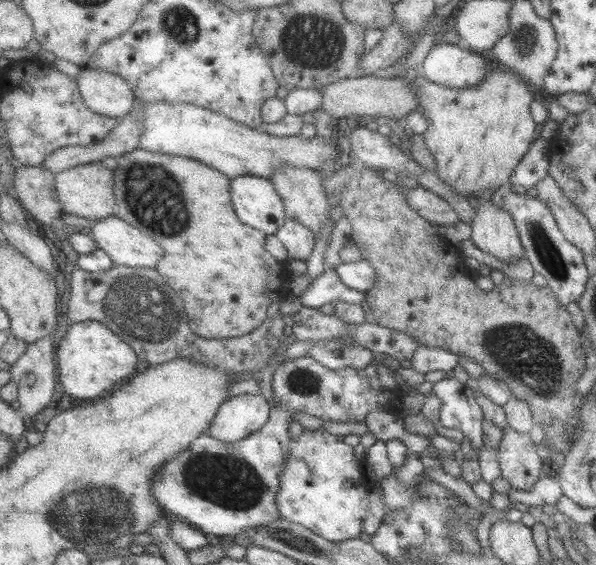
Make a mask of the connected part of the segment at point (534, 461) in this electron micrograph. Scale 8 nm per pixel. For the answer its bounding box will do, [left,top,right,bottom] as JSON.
[497,427,546,491]

